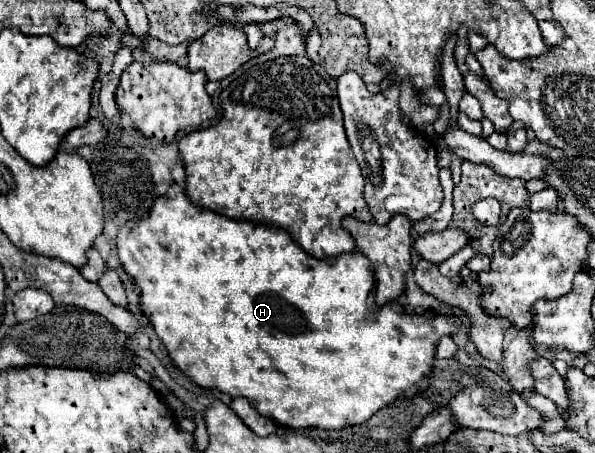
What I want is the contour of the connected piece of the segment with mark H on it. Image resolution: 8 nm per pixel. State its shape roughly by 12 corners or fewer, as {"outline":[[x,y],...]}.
{"outline":[[184,187],[116,237],[174,365],[292,429],[428,387],[456,325]]}

